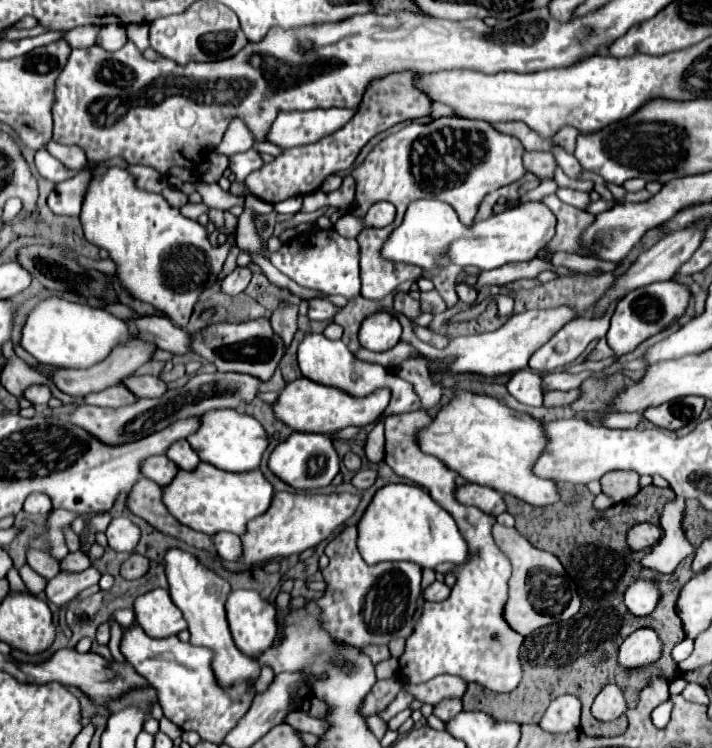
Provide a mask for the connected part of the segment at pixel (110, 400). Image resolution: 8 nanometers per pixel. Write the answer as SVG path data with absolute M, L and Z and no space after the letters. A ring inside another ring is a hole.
M122 384L106 388L102 392L92 392L92 396L84 396L86 404L92 406L104 406L104 408L122 408L122 406L130 406L134 404L138 398Z

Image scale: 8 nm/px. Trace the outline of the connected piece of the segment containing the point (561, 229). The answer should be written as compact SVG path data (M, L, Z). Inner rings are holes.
M548 196L546 198L546 206L558 218L556 234L548 242L548 248L554 250L554 252L564 250L564 252L576 252L576 254L584 254L586 256L588 252L580 250L580 234L584 232L584 228L588 228L588 224L592 224L594 216L588 214L586 210L572 208L572 206L560 202L556 196Z

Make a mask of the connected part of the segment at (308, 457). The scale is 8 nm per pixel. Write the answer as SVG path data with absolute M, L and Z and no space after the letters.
M294 432L274 448L274 452L270 454L268 466L286 484L298 490L312 490L312 488L328 486L334 480L334 476L340 470L340 458L328 436L312 434L312 432Z

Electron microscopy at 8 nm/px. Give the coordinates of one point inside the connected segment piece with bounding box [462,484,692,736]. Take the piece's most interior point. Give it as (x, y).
(578, 657)

